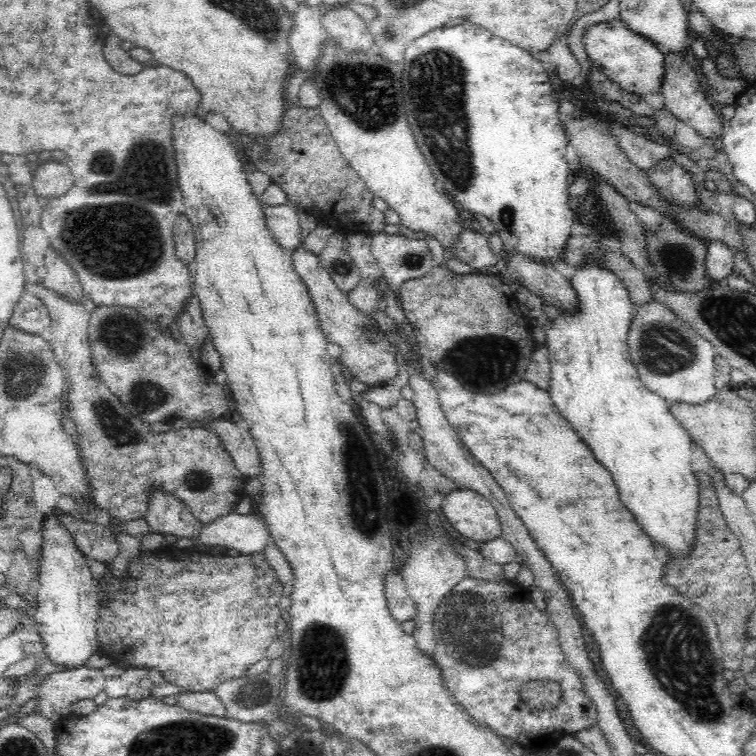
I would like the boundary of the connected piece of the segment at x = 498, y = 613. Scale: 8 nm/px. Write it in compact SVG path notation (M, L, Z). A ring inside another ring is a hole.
M470 577L461 580L442 599L434 614L436 648L432 657L441 671L445 686L455 702L479 724L487 725L498 737L512 738L528 753L538 753L566 736L596 726L598 710L585 694L576 670L566 661L559 634L547 611L540 610L529 596L528 589L515 582L485 581ZM534 678L550 678L562 688L562 704L556 706L558 720L550 720L548 710L530 708L520 700L520 688Z

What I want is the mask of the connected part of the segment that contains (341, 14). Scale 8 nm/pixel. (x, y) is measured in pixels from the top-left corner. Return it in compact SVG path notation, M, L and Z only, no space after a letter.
M345 2L335 8L324 9L321 19L329 38L346 52L369 52L374 48L366 22L350 4Z

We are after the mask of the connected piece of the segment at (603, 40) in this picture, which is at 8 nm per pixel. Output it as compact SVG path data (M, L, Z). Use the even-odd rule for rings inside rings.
M620 18L602 24L588 26L588 28L584 30L582 43L584 43L584 47L586 47L586 53L588 53L590 62L595 66L600 66L602 72L604 72L612 82L620 84L621 88L626 90L626 92L632 92L632 94L638 94L638 96L641 97L646 96L646 94L660 93L660 86L662 86L662 78L665 72L665 54L662 53L651 40L632 32Z

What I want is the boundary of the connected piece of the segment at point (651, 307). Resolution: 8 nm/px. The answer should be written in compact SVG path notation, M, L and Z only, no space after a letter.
M655 299L633 312L628 332L630 359L650 392L671 403L702 404L719 390L715 387L715 350L688 324Z

